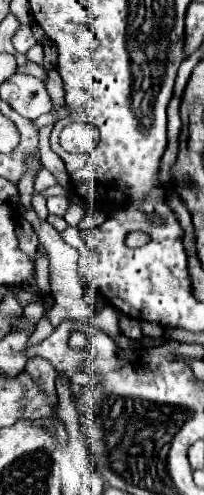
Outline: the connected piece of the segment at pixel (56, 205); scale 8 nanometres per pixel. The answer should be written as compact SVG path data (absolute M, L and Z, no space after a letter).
M48 197L48 213L56 217L64 217L70 207L70 201L66 197Z

